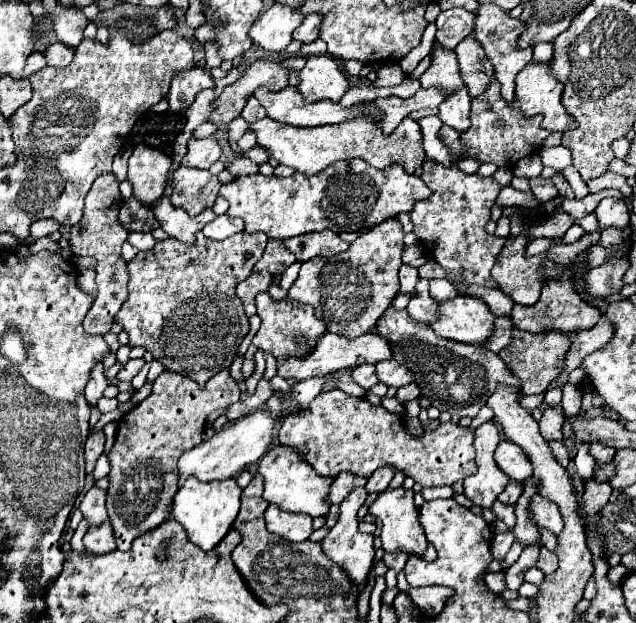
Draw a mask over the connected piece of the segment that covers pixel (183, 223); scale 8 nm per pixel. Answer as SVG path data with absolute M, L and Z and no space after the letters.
M163 198L157 208L153 208L153 212L155 218L161 222L161 228L171 238L181 240L183 244L195 244L195 234L215 218L211 208L207 208L207 212L201 212L199 216L189 216L181 208L171 208L171 202L167 198Z

